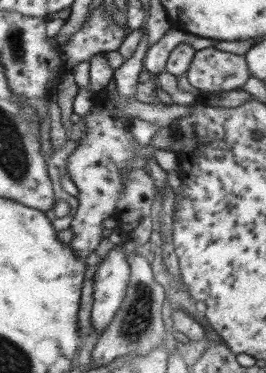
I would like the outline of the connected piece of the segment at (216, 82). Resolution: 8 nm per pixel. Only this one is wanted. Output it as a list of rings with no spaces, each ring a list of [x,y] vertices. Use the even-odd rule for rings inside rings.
[[[215,47],[196,51],[187,71],[188,81],[204,94],[240,89],[250,75],[244,54],[224,53]]]

